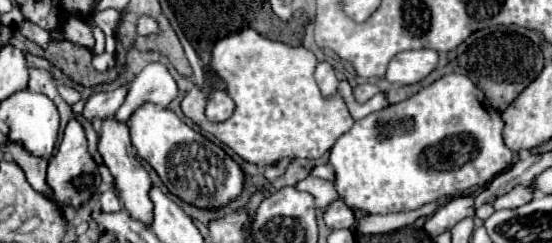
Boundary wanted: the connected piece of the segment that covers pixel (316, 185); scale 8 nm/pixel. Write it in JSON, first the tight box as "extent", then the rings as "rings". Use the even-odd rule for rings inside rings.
{"extent":[296,175,343,212],"rings":[[[313,175],[299,182],[296,186],[299,191],[311,193],[315,197],[316,206],[324,212],[333,201],[343,201],[335,191],[333,183],[319,179]]]}

